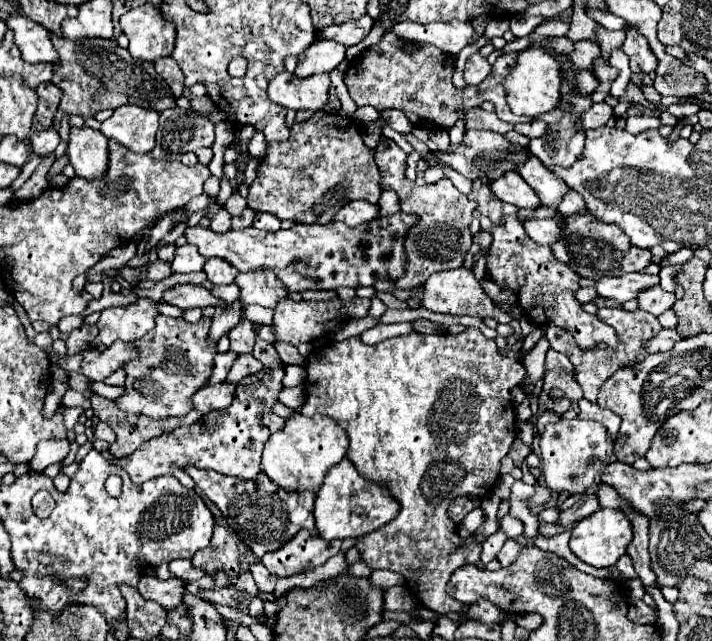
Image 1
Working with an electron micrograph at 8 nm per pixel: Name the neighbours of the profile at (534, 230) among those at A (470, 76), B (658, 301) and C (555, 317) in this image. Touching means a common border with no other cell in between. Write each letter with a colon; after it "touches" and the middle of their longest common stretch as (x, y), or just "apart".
A: apart
B: apart
C: touches (529, 236)

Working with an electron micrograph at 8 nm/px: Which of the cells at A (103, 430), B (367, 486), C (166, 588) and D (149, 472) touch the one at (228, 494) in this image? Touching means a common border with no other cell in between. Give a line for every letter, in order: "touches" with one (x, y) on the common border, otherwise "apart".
A: apart
B: touches (313, 513)
C: apart
D: touches (221, 472)

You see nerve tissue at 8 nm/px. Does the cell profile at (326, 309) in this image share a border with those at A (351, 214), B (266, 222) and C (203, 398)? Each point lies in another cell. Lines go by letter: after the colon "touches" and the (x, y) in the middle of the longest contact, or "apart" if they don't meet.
A: apart
B: apart
C: apart

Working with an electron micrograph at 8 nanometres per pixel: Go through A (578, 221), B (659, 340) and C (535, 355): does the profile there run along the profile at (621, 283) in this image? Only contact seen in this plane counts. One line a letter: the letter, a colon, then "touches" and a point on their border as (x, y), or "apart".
A: touches (618, 274)
B: apart
C: apart

